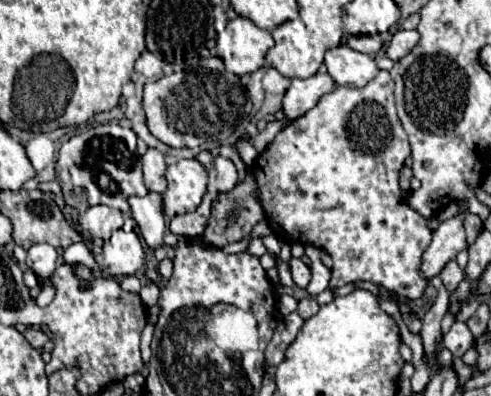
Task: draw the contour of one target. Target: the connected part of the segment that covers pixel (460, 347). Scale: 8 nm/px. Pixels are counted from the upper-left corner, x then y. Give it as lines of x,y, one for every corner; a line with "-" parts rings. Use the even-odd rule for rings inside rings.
455,322
447,334
443,334
443,346
451,350
455,358
461,358
473,346
473,334
465,322

